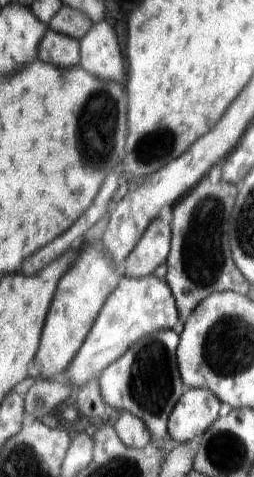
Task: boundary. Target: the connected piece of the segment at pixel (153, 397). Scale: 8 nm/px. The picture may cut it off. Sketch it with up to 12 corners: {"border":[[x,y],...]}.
{"border":[[178,334],[136,342],[97,379],[110,414],[140,416],[156,447],[182,395]]}

